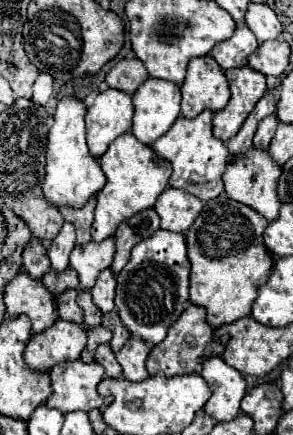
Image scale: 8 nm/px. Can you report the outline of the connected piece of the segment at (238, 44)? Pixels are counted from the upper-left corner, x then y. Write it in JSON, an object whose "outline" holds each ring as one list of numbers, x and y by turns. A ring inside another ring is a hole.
{"outline":[[238,23,234,35,222,43,216,43,210,55,218,61,222,69,232,69,232,67,246,65,248,55,254,53,256,47,258,47,258,41,254,33,244,23]]}

